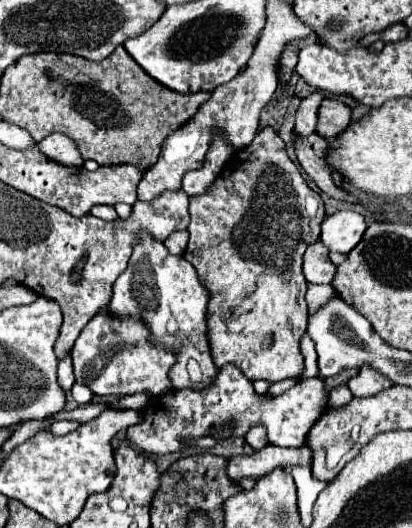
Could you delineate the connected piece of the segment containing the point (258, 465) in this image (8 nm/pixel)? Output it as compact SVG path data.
M305 443L301 447L275 447L267 445L261 451L255 451L253 455L235 455L229 459L227 475L233 481L241 481L245 477L261 479L269 475L269 471L277 467L293 467L293 465L309 465L311 463L313 449Z

